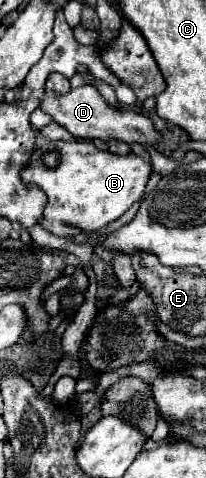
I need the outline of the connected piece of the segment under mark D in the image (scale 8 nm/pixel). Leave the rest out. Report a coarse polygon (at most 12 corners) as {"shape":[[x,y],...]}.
{"shape":[[94,85],[44,91],[40,109],[74,137],[160,141],[134,109]]}

